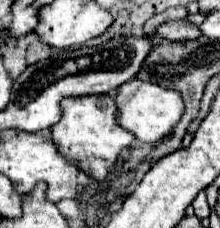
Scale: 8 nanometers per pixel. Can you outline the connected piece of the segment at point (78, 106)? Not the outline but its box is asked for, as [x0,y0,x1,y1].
[51,95,135,181]

